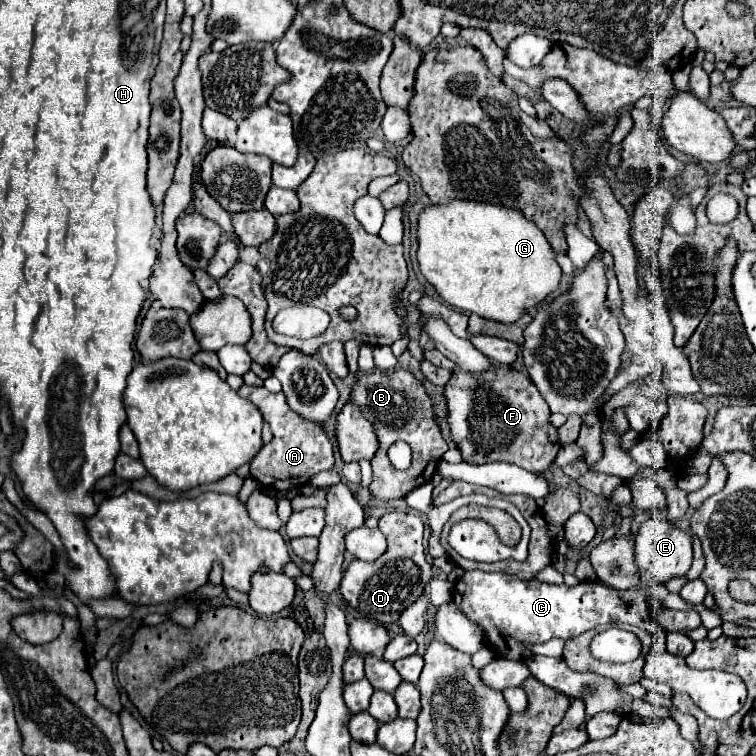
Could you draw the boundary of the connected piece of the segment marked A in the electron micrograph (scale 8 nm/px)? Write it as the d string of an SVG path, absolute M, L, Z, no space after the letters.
M252 387L248 401L252 401L260 409L274 435L272 441L266 447L262 447L256 453L256 457L252 457L250 463L250 477L254 477L260 485L286 491L290 487L286 485L290 483L290 479L294 479L298 485L306 485L312 475L316 475L318 471L326 471L334 465L332 443L326 437L324 429L306 423L300 415L290 411L282 393L270 393L266 387Z

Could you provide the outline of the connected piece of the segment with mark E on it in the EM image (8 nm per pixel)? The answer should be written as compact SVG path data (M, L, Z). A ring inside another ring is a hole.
M653 513L651 517L640 525L640 531L634 539L636 549L636 565L640 569L640 575L644 581L654 581L658 585L668 583L672 577L686 575L692 563L692 539L688 533L678 529L674 523L661 514Z

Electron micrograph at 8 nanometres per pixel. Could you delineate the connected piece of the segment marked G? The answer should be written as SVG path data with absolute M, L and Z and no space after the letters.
M452 199L452 203L444 203L444 205L430 205L426 207L420 215L418 215L418 263L420 263L420 271L426 277L428 283L434 285L434 289L438 291L438 295L452 307L464 309L468 313L476 313L480 317L486 319L494 319L494 321L502 321L502 323L514 323L516 319L522 317L524 311L534 309L540 301L546 299L546 295L550 295L558 283L560 283L560 267L554 259L554 251L550 247L550 243L546 241L546 237L540 233L540 229L536 229L536 225L530 219L524 219L522 211L516 211L514 207L500 207L496 203L476 203L472 199Z

